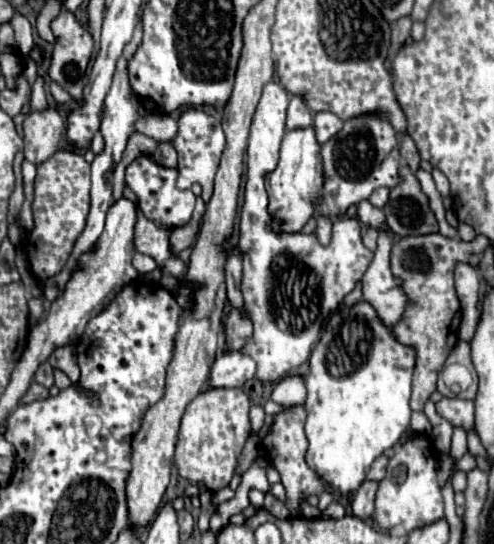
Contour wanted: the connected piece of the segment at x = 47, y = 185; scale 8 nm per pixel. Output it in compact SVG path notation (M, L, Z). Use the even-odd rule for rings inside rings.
M61 149L51 159L47 159L47 163L41 163L37 167L33 201L35 229L27 237L27 257L37 279L45 281L51 275L59 273L63 263L67 261L77 235L85 227L85 219L89 213L89 187L89 163L79 151Z

